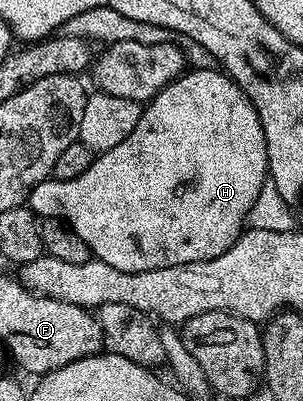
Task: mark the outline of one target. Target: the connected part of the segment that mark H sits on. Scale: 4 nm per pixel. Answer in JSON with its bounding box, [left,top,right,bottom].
[26,69,268,273]

